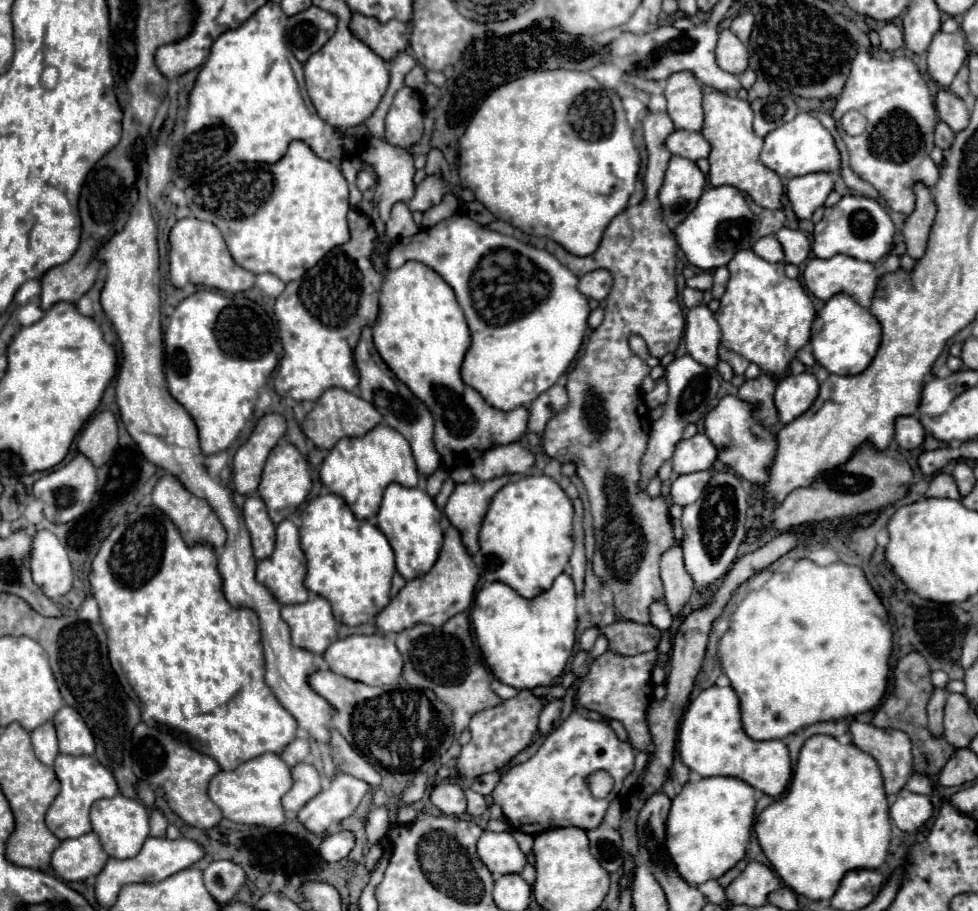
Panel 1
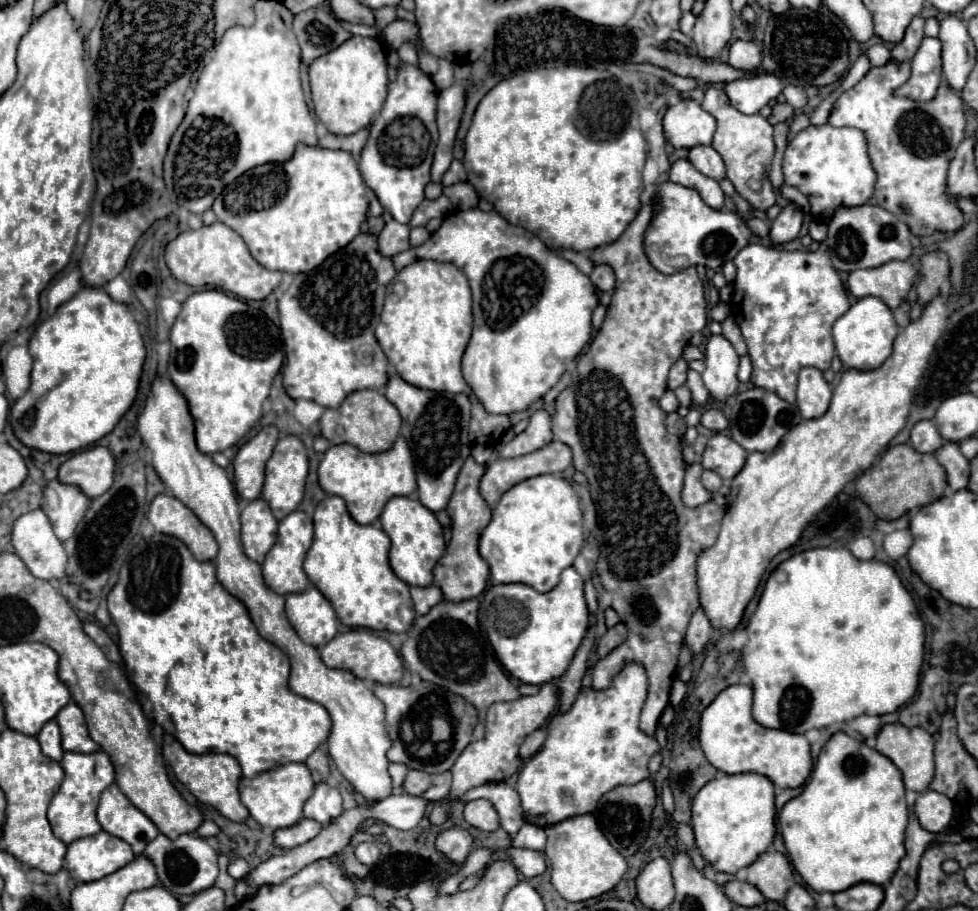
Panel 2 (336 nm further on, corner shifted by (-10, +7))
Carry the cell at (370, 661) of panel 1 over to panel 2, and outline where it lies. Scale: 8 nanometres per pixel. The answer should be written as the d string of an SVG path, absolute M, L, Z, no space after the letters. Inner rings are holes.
M350 630L334 636L326 646L320 648L320 656L328 668L350 670L360 680L372 680L380 684L396 684L402 680L404 666L396 650L384 638L368 632L368 630Z

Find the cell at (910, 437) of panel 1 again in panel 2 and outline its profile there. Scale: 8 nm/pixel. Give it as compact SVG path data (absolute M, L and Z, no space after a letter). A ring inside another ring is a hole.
M922 420L912 428L910 442L912 442L914 450L918 450L922 454L932 454L942 446L942 436L938 434L932 420Z

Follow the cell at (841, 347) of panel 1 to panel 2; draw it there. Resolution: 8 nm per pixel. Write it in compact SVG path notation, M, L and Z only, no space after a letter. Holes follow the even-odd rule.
M868 296L860 298L846 314L842 314L834 322L834 344L836 352L846 368L856 368L856 370L876 370L882 366L882 362L892 354L892 342L896 334L900 332L892 310L878 298Z

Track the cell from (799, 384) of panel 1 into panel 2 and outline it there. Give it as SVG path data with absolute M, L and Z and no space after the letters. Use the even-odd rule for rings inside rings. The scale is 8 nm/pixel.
M802 368L798 376L796 404L798 413L804 420L820 418L830 404L832 388L824 380L822 372L816 368Z

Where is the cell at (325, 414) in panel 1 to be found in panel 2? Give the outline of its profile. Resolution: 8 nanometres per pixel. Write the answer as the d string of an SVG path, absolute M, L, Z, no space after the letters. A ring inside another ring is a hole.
M356 390L342 402L340 408L334 408L334 410L328 408L324 412L324 416L320 418L322 436L330 444L346 442L368 454L378 454L378 452L390 450L394 440L398 438L400 426L402 426L402 418L398 416L398 410L378 390Z

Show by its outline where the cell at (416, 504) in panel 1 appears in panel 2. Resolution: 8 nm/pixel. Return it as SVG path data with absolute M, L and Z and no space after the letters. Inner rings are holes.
M394 496L386 504L382 516L382 530L390 538L390 568L392 572L406 582L408 586L432 586L434 584L434 566L444 554L444 538L442 538L442 526L438 524L436 516L420 504L416 498L406 498L406 496Z

